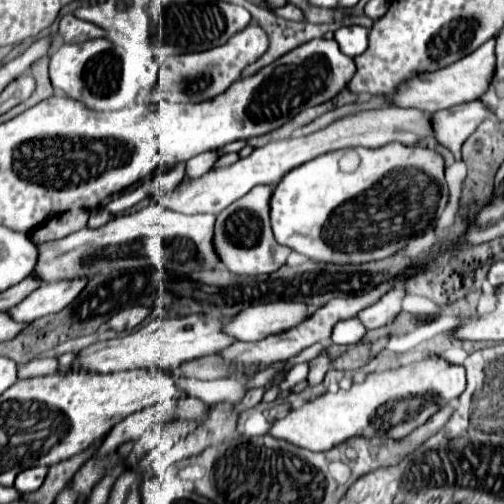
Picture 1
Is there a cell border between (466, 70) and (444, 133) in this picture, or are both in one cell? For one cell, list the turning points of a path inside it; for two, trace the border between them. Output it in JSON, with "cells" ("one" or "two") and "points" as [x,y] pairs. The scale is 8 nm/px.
{"cells":"two","points":[[432,114],[440,110],[445,110],[449,107],[462,105],[468,103],[469,101],[481,98]]}

